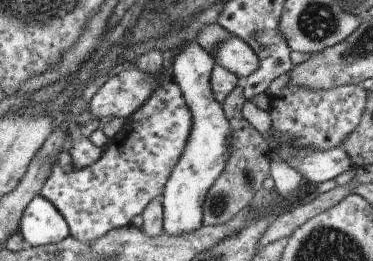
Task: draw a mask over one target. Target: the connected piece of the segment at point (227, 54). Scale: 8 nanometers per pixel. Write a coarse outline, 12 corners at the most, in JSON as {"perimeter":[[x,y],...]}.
{"perimeter":[[234,34],[218,43],[215,65],[240,79],[252,75],[260,59]]}

